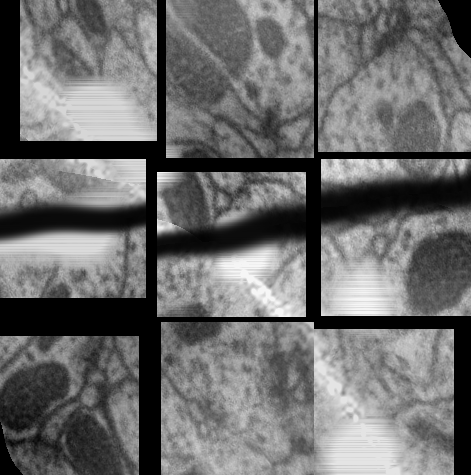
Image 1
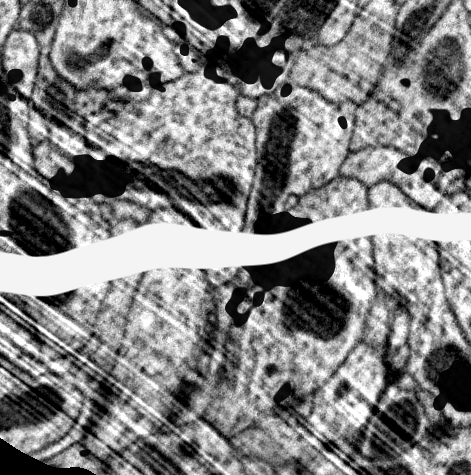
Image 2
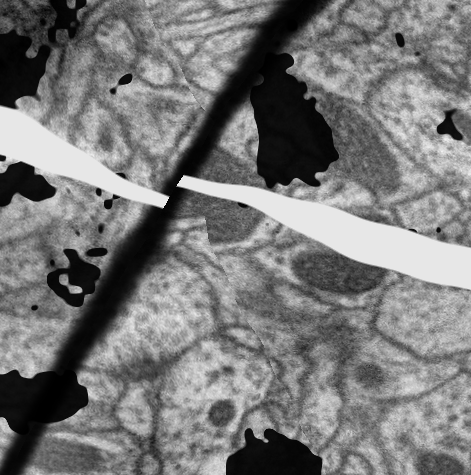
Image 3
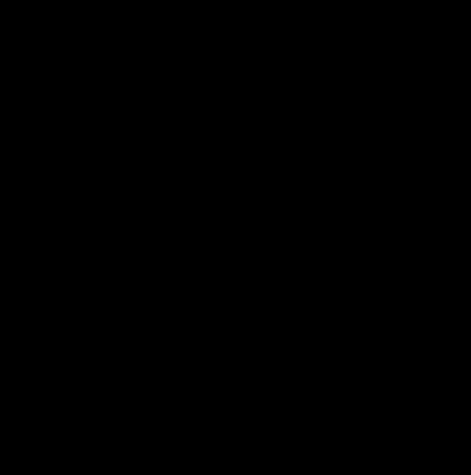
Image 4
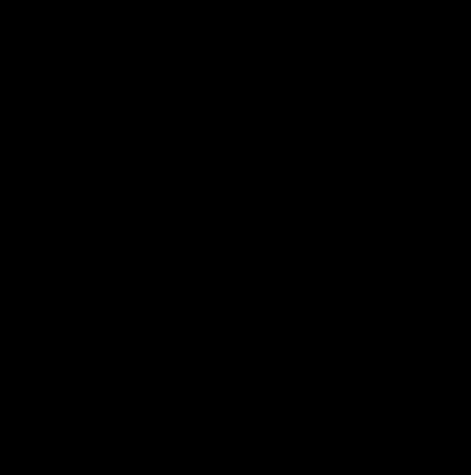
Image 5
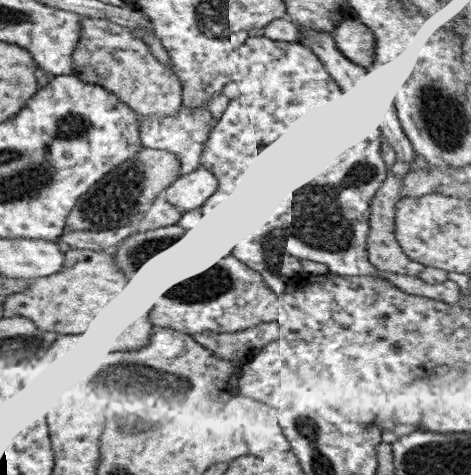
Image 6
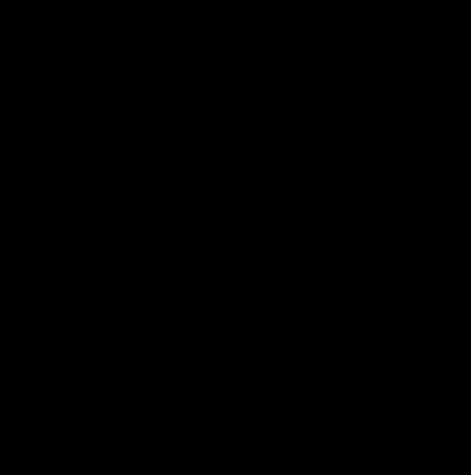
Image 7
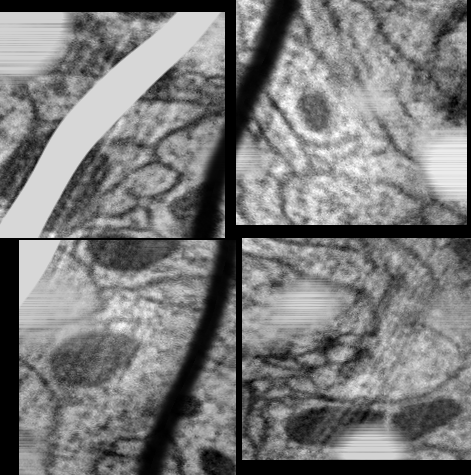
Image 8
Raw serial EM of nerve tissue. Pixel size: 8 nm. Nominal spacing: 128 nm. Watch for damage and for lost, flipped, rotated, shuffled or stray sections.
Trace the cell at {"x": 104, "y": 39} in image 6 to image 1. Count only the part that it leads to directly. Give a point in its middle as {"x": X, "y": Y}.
{"x": 335, "y": 51}

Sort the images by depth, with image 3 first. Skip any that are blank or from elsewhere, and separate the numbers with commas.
3, 8, 6, 1, 2

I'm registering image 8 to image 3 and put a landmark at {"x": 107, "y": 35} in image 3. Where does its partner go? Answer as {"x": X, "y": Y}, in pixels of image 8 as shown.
{"x": 298, "y": 28}

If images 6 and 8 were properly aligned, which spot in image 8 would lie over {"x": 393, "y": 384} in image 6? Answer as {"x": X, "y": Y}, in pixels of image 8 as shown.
{"x": 303, "y": 350}

